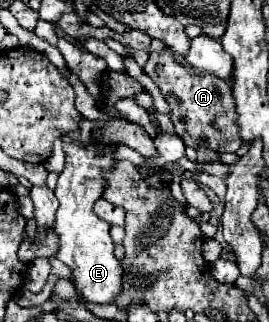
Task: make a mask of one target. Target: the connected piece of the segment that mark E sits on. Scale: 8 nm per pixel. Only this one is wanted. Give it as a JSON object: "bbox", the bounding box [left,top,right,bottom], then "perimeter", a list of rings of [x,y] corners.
{"bbox":[54,118,122,304],"perimeter":[[[82,118],[78,124],[78,132],[66,134],[62,138],[62,148],[66,152],[66,166],[60,172],[58,184],[56,184],[56,198],[60,202],[60,208],[56,212],[54,228],[60,236],[60,250],[56,254],[58,260],[62,260],[72,270],[72,282],[76,290],[94,304],[112,304],[114,298],[122,290],[122,268],[120,262],[114,258],[114,244],[110,238],[110,226],[102,222],[94,212],[92,206],[98,198],[102,198],[102,192],[106,188],[106,180],[102,174],[106,170],[114,168],[114,150],[110,150],[114,144],[108,142],[94,142],[92,130],[102,128],[104,122],[92,122]]]}

